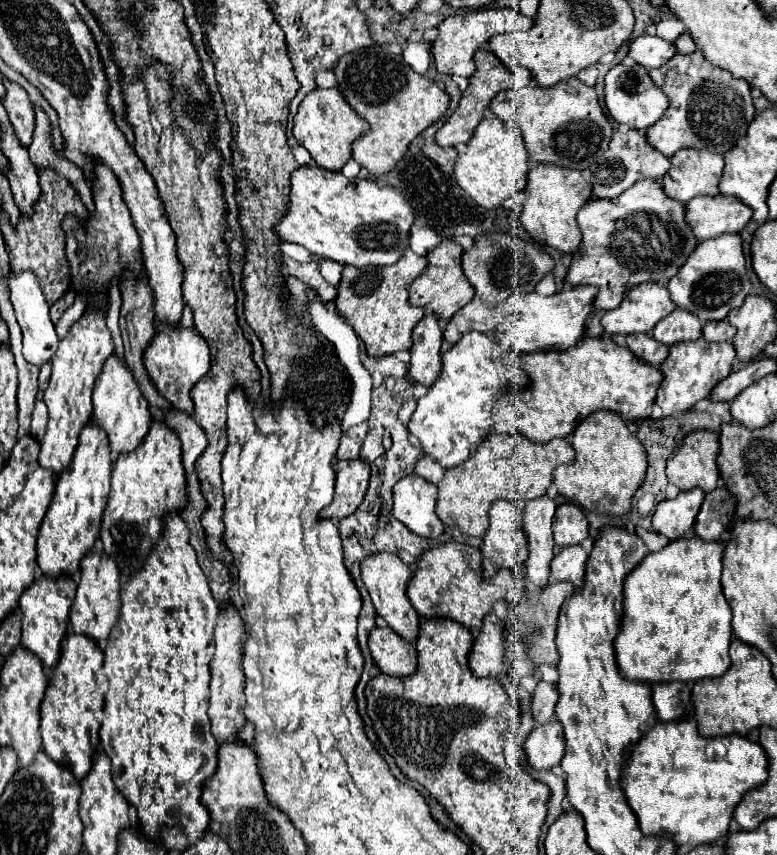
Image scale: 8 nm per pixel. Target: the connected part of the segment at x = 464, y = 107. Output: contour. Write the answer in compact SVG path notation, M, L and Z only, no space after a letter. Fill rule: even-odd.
M480 48L480 50L474 54L474 62L476 62L476 72L474 72L474 76L470 78L470 84L468 84L468 88L464 90L458 108L448 116L448 120L444 122L444 126L436 132L436 138L434 138L436 144L442 144L442 146L466 144L466 142L472 138L474 128L478 126L478 122L484 118L484 110L488 108L488 104L492 102L492 98L494 98L500 90L514 90L514 88L532 84L532 76L530 76L528 70L516 68L516 72L514 72L512 68L506 68L506 64L502 64L502 62L500 62L492 52L488 52L486 48Z

